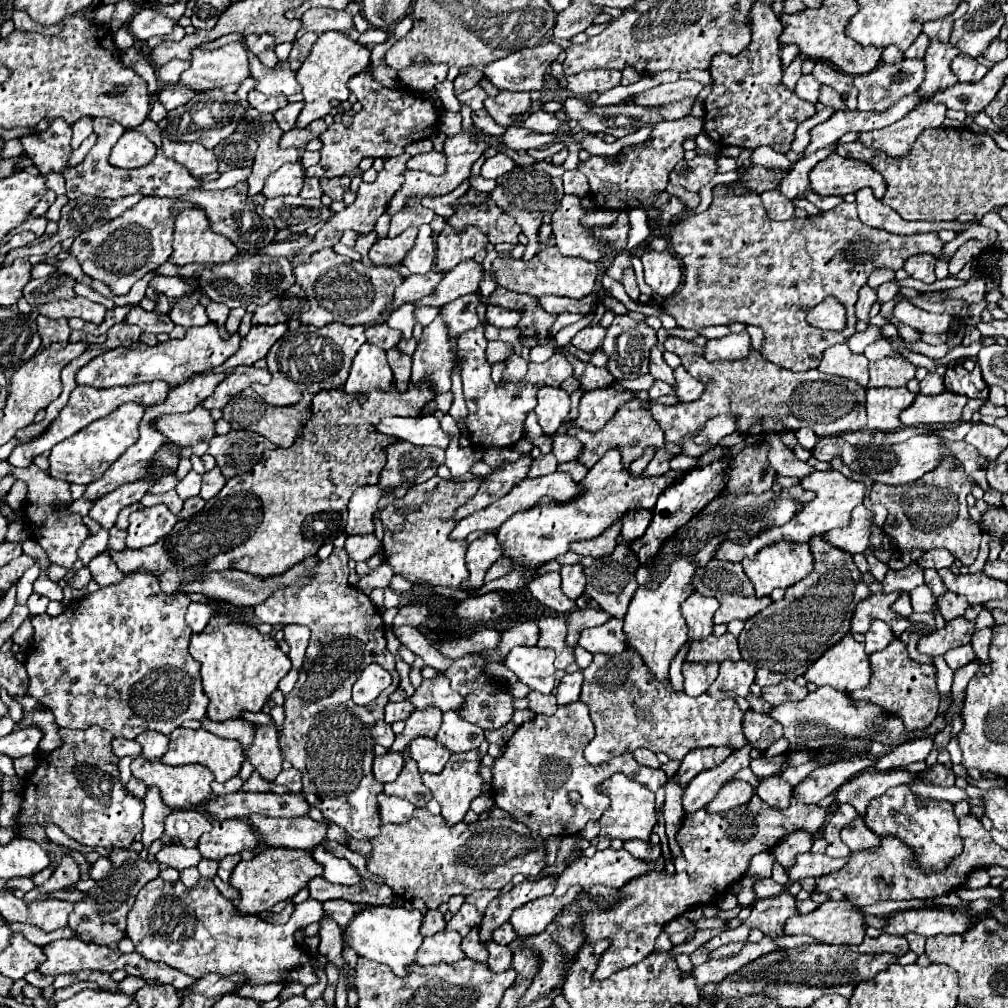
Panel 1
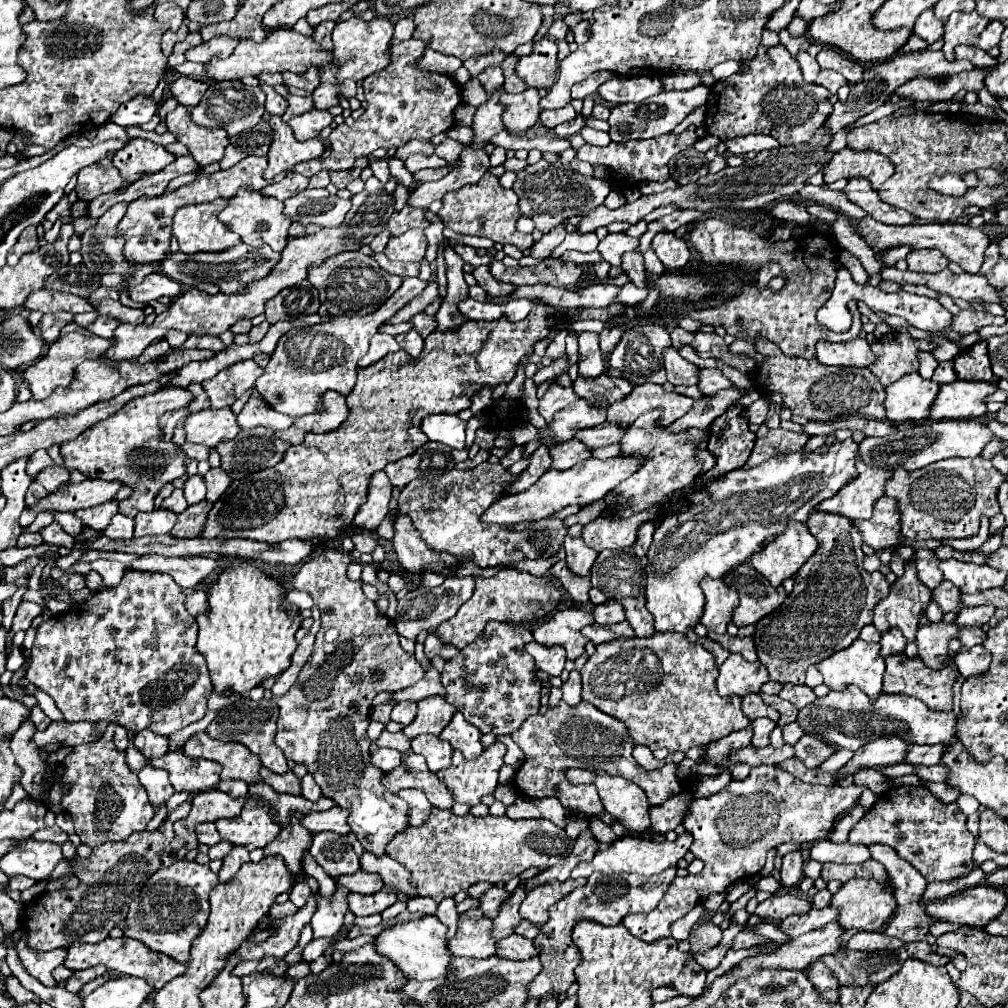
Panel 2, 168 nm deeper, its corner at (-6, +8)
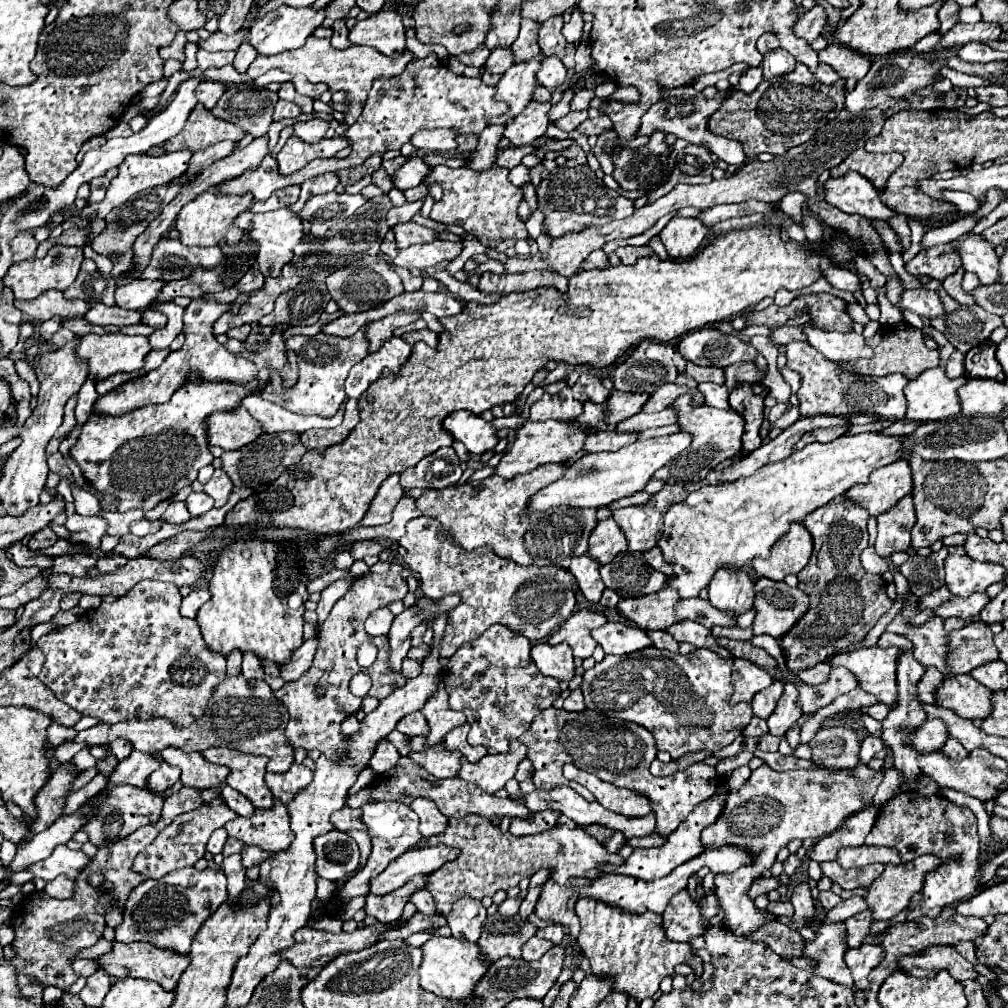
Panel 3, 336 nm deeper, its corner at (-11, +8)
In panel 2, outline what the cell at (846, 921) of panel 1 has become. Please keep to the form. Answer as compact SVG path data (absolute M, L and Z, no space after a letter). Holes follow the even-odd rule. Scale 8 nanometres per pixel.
M850 880L832 896L832 908L838 910L842 928L876 932L896 910L896 900L890 884L882 886L874 880Z

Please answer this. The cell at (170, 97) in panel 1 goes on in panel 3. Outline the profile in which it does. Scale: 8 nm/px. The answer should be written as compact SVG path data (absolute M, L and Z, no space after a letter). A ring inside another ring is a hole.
M203 82L203 86L199 86L199 92L197 92L197 100L205 104L205 108L213 108L221 94L227 90L225 84L219 84L219 82Z

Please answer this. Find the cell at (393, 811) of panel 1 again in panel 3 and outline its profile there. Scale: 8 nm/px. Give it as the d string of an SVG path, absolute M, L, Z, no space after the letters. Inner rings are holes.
M417 798L411 802L411 810L419 816L419 832L425 838L443 834L447 828L447 816L443 816L439 812L439 808L435 806L435 802L427 800L427 798Z

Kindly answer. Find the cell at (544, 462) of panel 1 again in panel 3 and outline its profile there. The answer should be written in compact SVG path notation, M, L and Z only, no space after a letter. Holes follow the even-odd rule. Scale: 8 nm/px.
M595 432L595 436L587 436L585 450L587 452L615 452L627 444L637 440L637 432Z

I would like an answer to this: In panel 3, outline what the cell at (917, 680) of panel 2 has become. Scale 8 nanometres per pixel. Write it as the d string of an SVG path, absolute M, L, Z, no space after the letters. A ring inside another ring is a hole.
M969 674L947 678L937 690L937 704L967 720L985 720L991 714L991 690Z

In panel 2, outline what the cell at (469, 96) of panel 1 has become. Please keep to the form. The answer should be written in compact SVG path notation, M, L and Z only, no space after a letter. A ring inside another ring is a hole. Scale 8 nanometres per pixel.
M492 66L492 68L486 68L486 70L478 76L478 80L480 80L480 84L484 86L486 94L488 94L488 96L492 96L492 94L502 86L504 76L502 76L500 66Z

